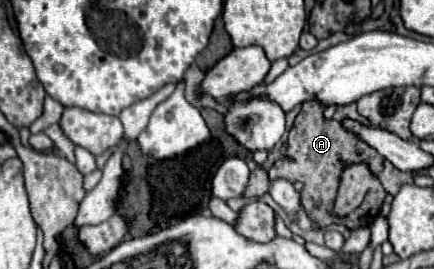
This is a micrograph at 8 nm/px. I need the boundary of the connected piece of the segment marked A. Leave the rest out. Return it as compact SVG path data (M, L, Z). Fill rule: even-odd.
M307 101L307 103L303 103L301 113L297 115L293 129L289 131L287 153L281 157L281 161L277 161L271 167L269 179L271 181L275 181L275 179L301 181L305 185L303 191L301 191L301 203L303 203L307 215L313 221L317 221L319 227L327 227L331 223L339 223L339 225L345 225L349 229L369 227L377 219L379 209L383 205L383 199L385 199L385 189L383 187L375 193L367 193L365 201L345 217L335 215L333 203L335 203L335 197L337 197L341 173L347 165L365 163L365 165L369 165L371 173L377 175L377 173L383 171L383 161L385 159L375 149L371 149L363 139L355 137L355 133L343 129L343 125L339 121L333 121L333 119L325 121L323 119L323 107L317 101ZM369 195L373 195L373 197L369 199Z

